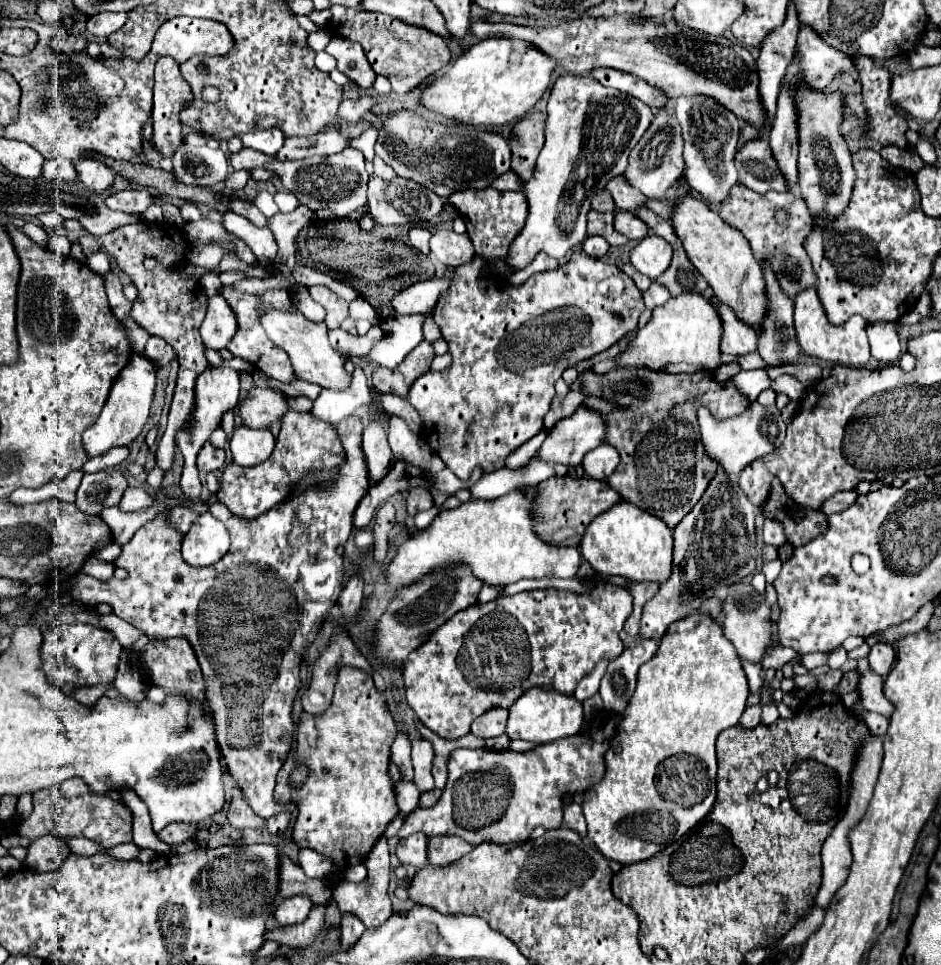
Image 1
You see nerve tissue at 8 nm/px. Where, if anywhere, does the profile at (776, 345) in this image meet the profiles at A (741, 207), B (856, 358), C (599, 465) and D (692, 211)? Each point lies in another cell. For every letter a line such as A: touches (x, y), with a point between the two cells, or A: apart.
A: touches (777, 280)
B: touches (794, 327)
C: apart
D: touches (766, 296)

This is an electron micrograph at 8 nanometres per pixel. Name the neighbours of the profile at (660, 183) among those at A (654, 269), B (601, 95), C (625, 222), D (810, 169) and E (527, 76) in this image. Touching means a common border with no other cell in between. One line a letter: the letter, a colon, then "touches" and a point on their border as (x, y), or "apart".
A: apart
B: touches (637, 143)
C: apart
D: apart
E: apart

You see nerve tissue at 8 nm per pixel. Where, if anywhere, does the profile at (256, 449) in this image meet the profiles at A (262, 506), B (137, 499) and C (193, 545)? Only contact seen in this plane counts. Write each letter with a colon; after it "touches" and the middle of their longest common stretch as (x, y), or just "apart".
A: touches (258, 463)
B: apart
C: apart

